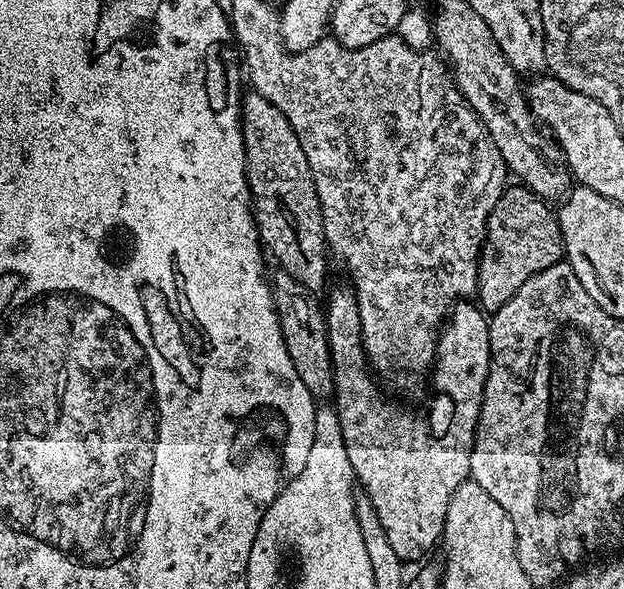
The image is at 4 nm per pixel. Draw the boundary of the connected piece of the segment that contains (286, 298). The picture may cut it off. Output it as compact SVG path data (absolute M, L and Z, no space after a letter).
M278 270L272 276L274 293L274 309L278 315L280 334L284 334L284 346L288 350L288 358L292 358L292 366L296 366L296 374L300 374L300 382L308 386L308 390L316 398L333 397L334 367L330 357L330 347L326 334L326 318L315 297L292 274Z

